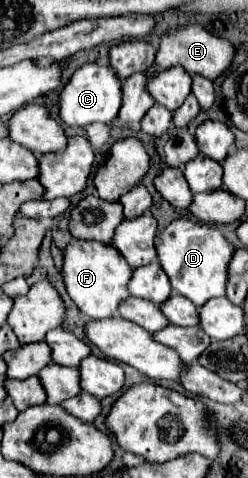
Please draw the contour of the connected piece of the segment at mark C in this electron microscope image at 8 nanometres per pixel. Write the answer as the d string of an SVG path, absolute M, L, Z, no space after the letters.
M84 64L74 72L70 82L60 92L60 116L68 126L88 126L94 122L112 124L118 118L122 106L122 82L118 74L108 66Z

